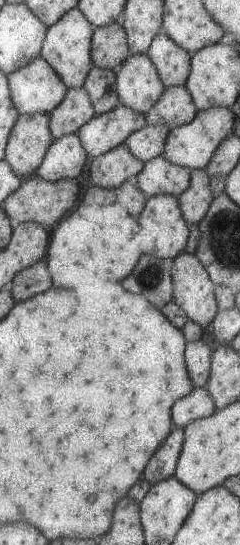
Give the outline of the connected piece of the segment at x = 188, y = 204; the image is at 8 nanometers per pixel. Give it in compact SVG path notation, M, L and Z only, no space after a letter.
M190 169L189 186L176 196L187 224L199 222L213 200L209 184L210 176L203 169Z

